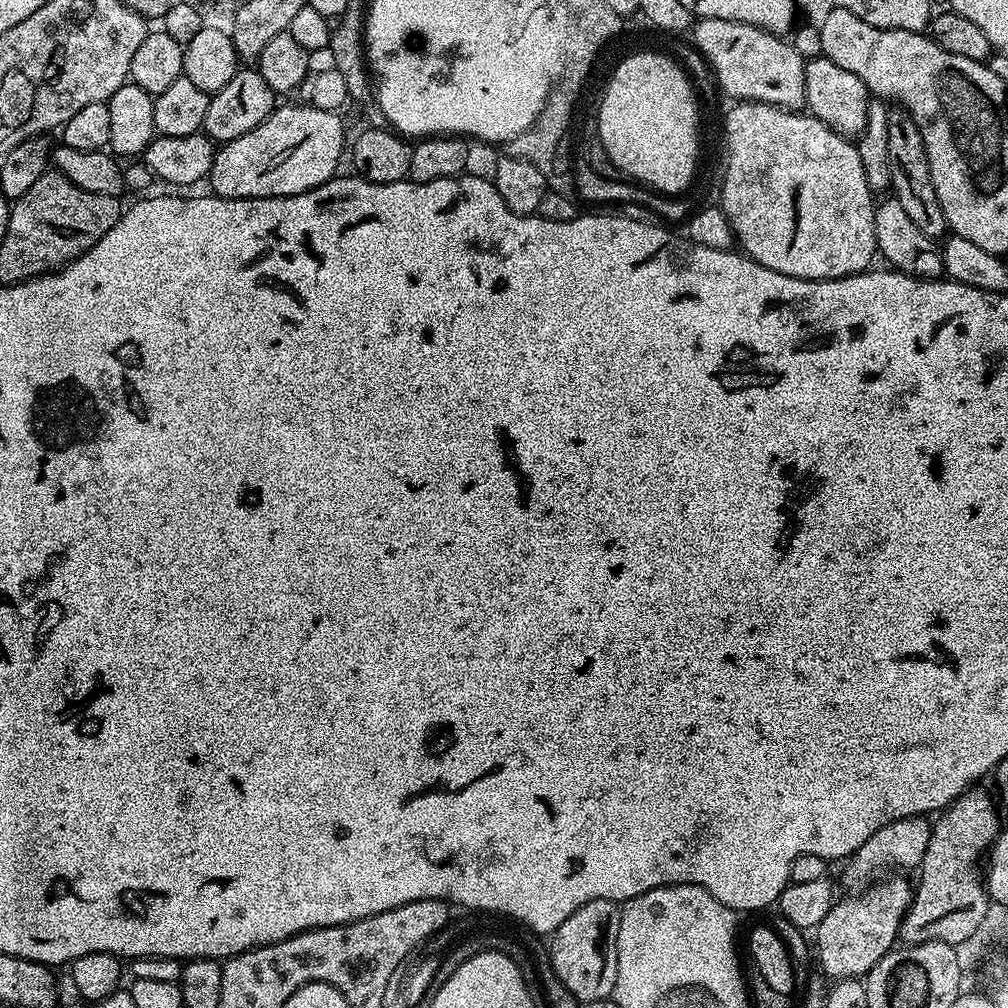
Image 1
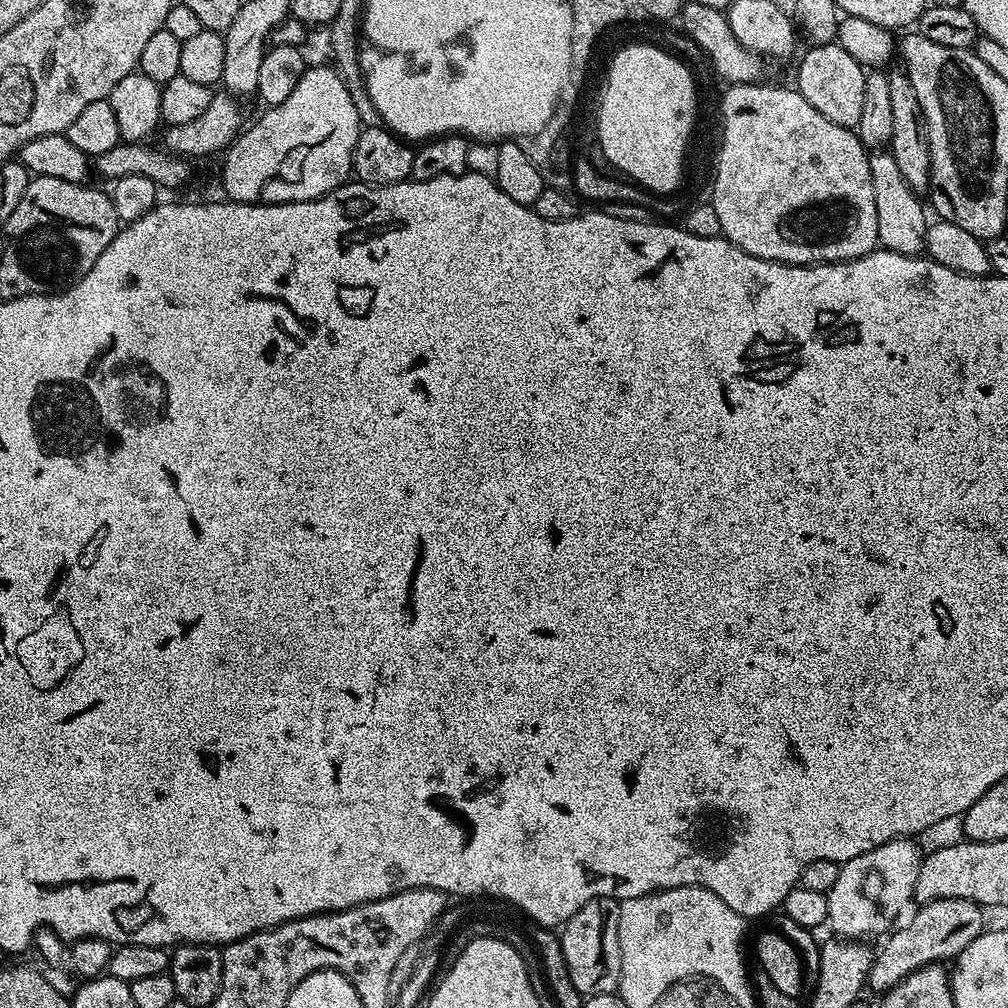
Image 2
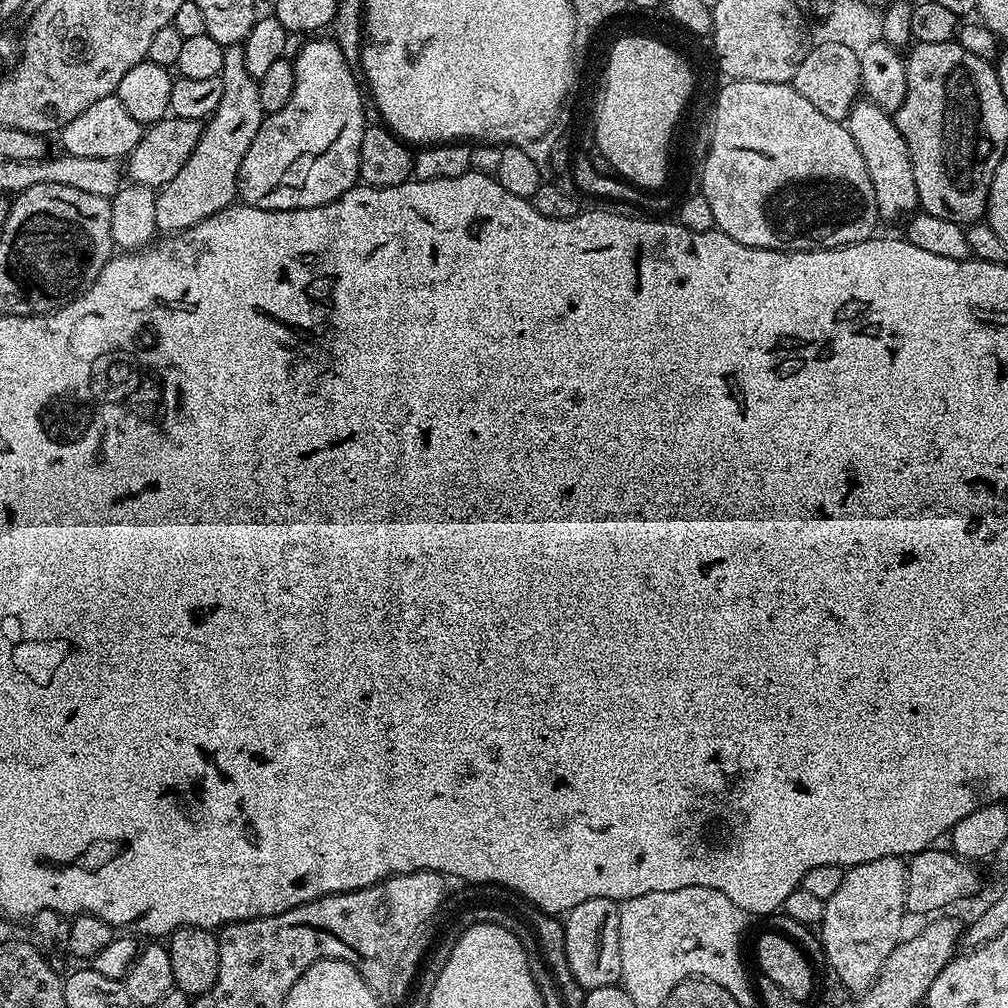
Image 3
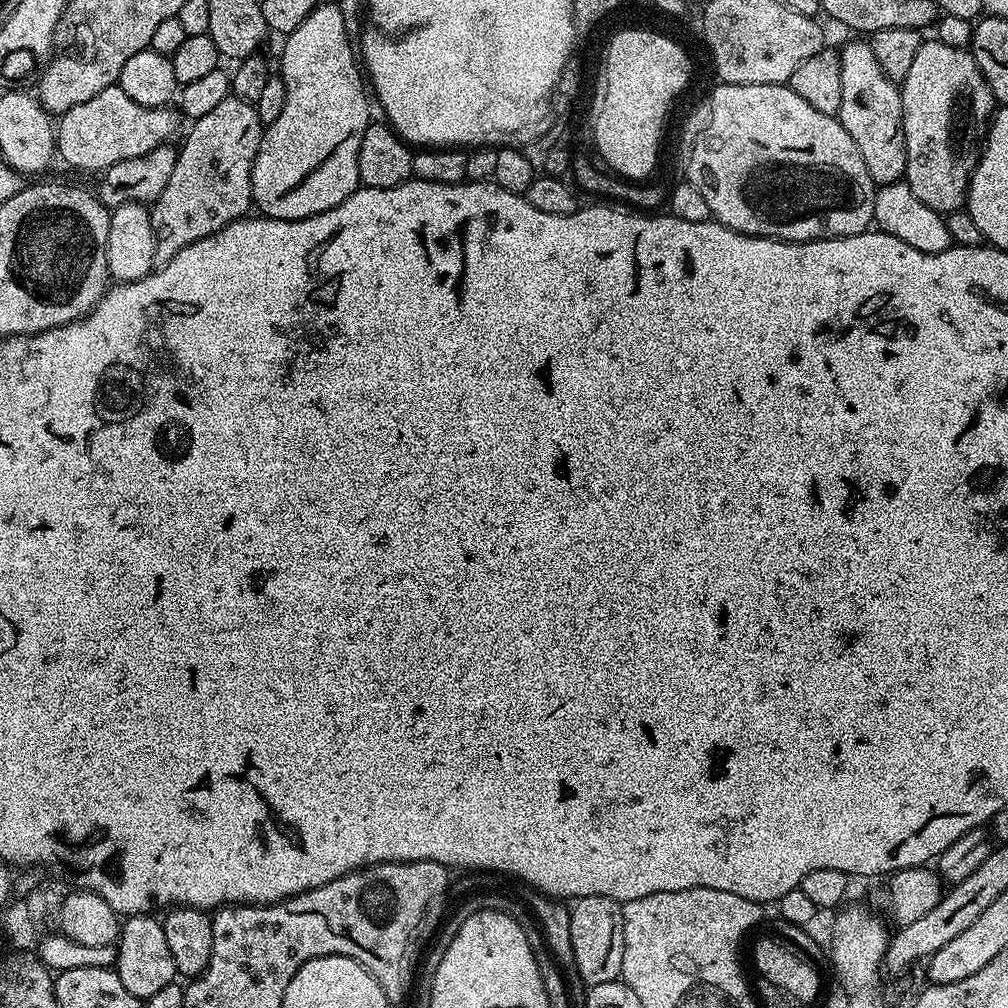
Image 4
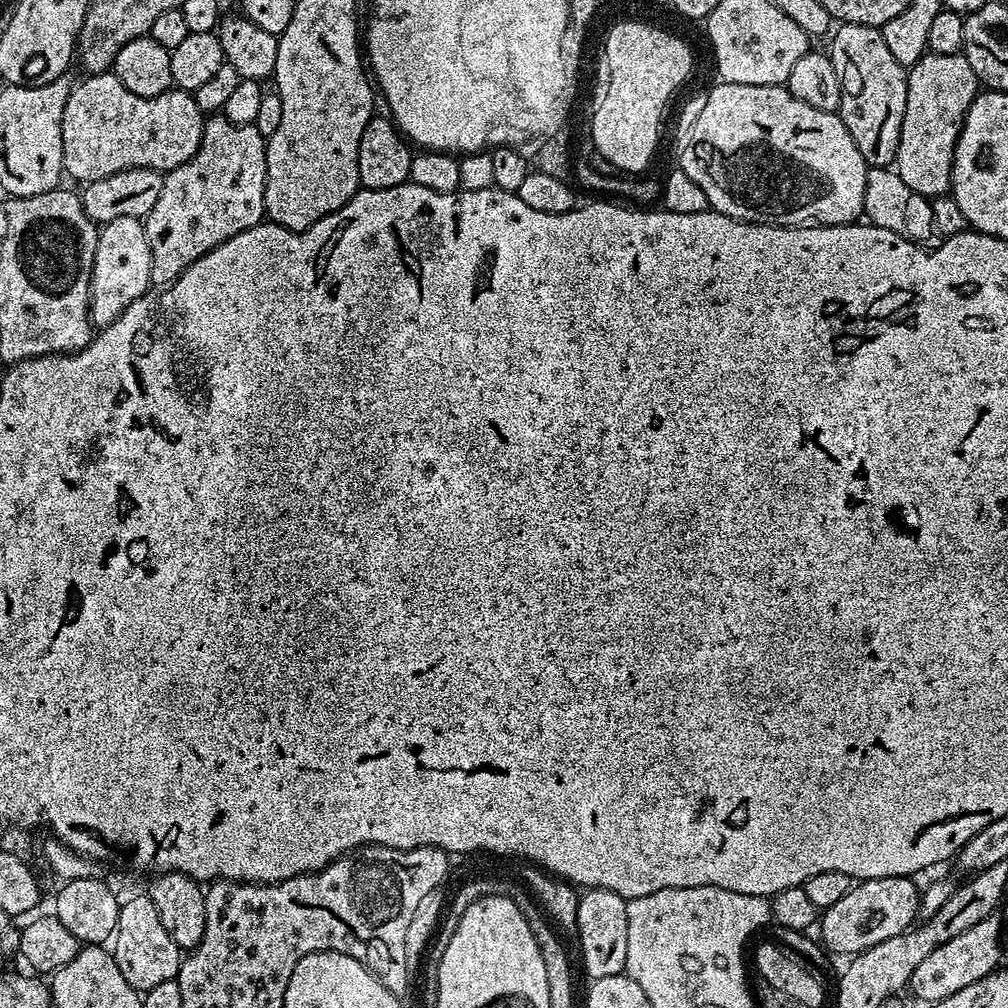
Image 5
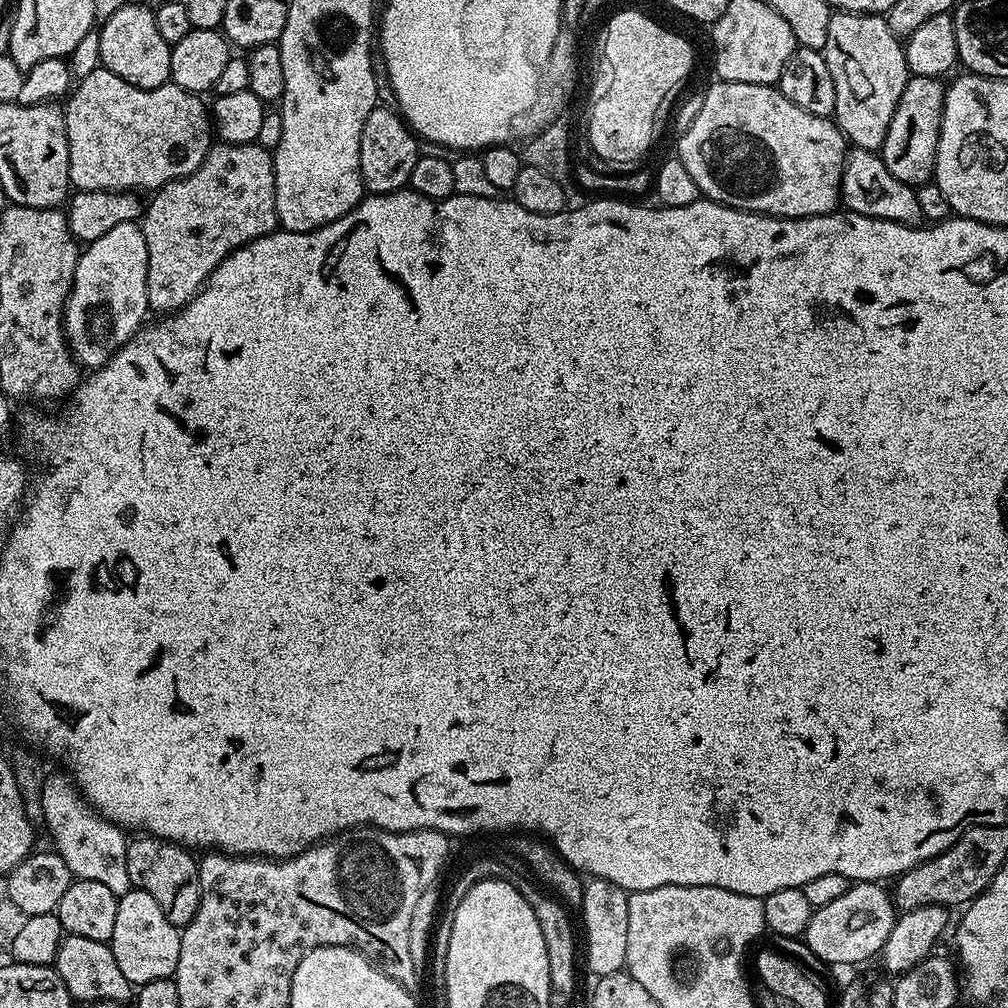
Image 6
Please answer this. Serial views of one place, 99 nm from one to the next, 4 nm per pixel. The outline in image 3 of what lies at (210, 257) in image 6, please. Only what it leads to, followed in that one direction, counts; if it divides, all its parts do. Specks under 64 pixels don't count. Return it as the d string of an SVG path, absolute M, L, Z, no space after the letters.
M229 44L225 47L219 76L222 78L222 102L218 102L218 110L214 110L214 114L209 116L203 125L190 158L186 158L186 166L182 166L182 170L178 170L178 174L174 174L170 182L166 182L164 187L157 191L156 227L161 233L184 232L190 226L218 214L223 208L231 208L237 199L238 170L242 166L242 158L246 158L246 150L250 150L250 142L254 142L254 134L258 134L266 113L262 110L262 102L258 98L258 82L250 74L250 70L246 70L246 58L241 45Z

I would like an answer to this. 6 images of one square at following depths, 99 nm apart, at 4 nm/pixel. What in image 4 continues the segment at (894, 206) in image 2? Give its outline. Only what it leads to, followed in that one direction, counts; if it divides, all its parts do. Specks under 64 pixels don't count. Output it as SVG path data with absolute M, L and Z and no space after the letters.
M852 38L845 48L839 49L840 69L842 70L842 106L838 113L840 125L854 138L854 146L858 146L858 154L862 154L862 162L866 162L866 170L870 170L870 178L879 186L894 184L904 180L906 170L906 142L904 141L904 123L902 122L902 98L897 81L891 80L882 70L882 66L874 58L871 43L860 38Z

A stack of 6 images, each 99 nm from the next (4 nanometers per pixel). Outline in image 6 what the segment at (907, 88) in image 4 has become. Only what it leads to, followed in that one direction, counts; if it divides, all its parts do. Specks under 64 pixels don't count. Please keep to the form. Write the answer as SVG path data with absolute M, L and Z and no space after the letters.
M912 76L902 90L902 98L898 98L898 110L894 110L894 118L890 118L886 142L878 153L884 159L886 170L890 170L898 182L919 186L933 179L945 87L945 81L935 76Z

